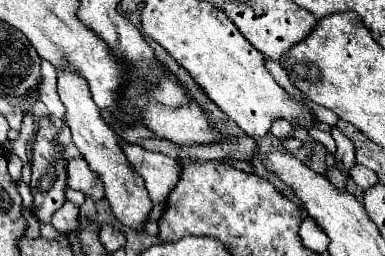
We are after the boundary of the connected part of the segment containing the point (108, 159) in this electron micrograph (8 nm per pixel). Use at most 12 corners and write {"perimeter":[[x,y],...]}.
{"perimeter":[[57,70],[73,144],[125,226],[151,200],[79,72]]}

